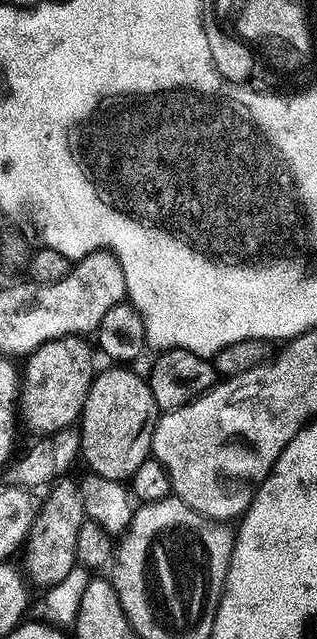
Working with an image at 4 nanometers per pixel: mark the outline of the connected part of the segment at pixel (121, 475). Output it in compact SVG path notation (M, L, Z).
M107 366L91 381L91 388L87 391L83 414L77 424L79 446L82 463L87 463L92 473L101 478L109 478L120 482L130 481L131 475L151 456L151 443L155 433L161 410L153 398L153 390L146 379L143 380L135 372L130 372L127 366Z

